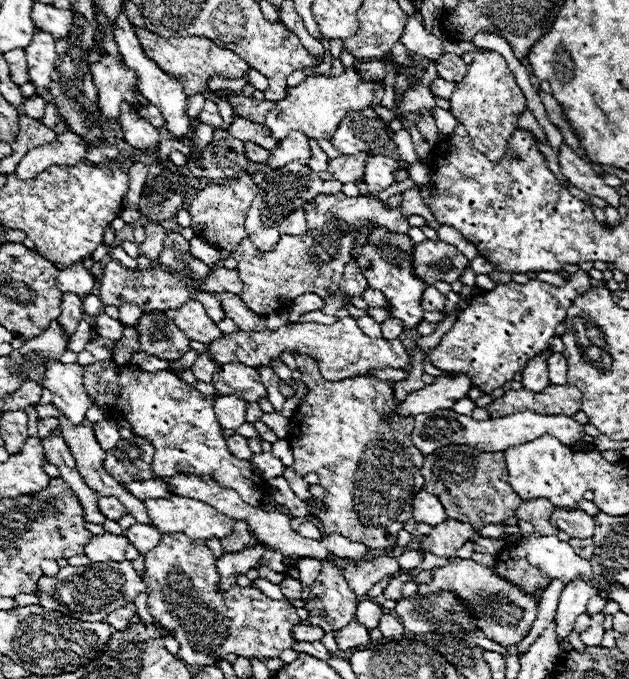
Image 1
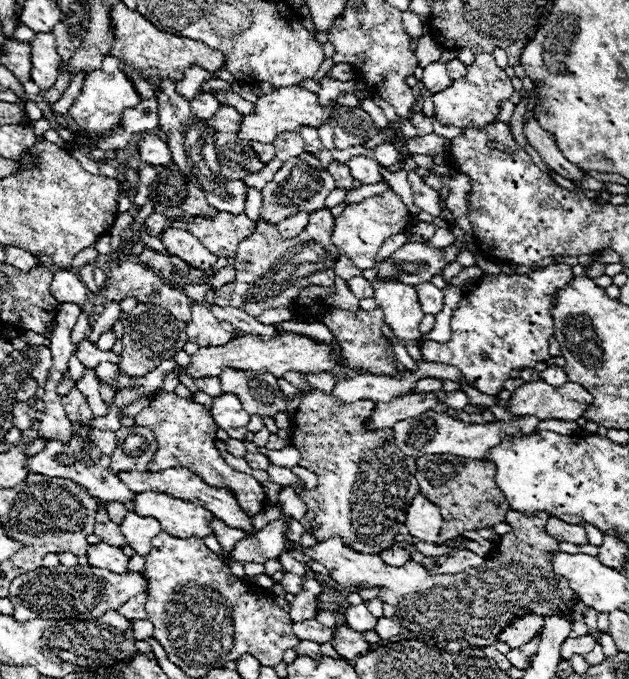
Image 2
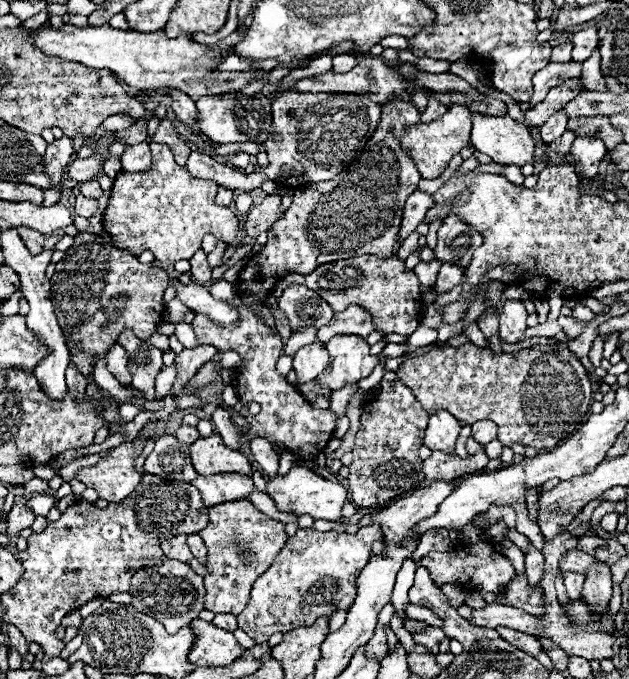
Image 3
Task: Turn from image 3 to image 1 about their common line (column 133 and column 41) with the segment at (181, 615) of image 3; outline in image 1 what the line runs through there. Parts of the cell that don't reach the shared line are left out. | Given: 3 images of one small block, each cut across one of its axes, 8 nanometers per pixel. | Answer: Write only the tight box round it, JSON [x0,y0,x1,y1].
[38,562,148,620]

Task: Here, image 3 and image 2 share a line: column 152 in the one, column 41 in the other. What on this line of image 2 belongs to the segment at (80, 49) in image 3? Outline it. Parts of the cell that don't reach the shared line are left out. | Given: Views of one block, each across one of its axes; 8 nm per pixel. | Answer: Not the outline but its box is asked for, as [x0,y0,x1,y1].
[32,32,60,90]

